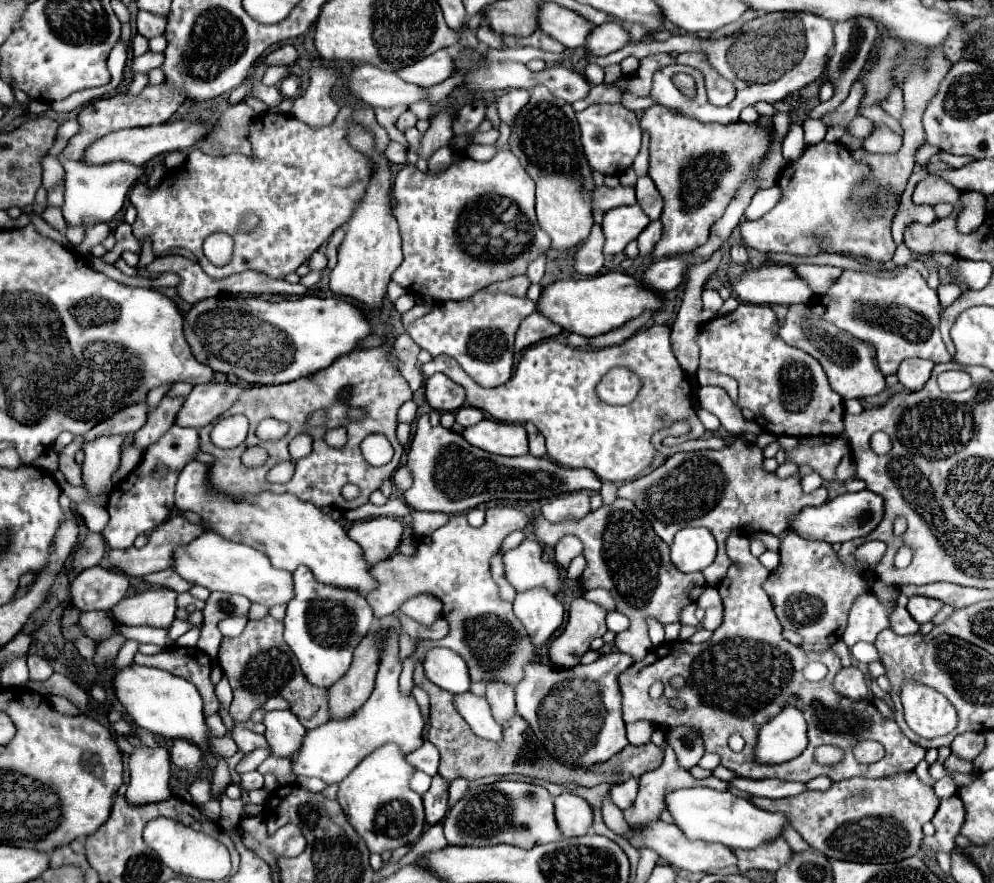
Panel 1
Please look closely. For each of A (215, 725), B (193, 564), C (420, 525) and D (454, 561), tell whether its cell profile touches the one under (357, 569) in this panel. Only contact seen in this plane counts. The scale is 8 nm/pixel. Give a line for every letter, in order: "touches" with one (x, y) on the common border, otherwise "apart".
A: apart
B: touches (251, 547)
C: apart
D: touches (374, 578)

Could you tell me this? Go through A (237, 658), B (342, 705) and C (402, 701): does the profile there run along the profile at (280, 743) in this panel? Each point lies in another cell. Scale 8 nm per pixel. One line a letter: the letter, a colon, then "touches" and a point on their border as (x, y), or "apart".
A: touches (298, 718)
B: apart
C: touches (303, 740)

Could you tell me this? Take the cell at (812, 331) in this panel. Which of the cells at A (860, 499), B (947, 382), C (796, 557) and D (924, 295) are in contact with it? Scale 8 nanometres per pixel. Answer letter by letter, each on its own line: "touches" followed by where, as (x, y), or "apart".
A: apart
B: apart
C: apart
D: touches (842, 330)

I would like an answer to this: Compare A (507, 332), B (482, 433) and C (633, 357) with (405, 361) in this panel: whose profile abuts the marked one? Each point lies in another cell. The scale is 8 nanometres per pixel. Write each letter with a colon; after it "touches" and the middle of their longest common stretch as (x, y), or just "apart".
A: touches (413, 339)
B: apart
C: touches (421, 372)

